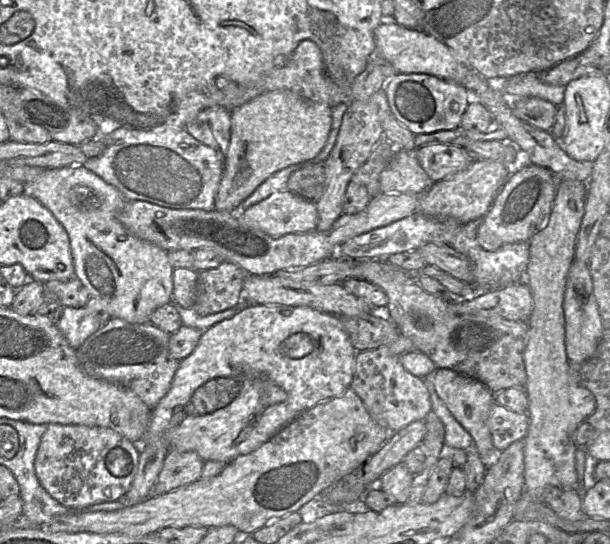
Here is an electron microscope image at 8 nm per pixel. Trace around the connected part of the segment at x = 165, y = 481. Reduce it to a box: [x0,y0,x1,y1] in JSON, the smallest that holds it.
[153,450,205,495]

